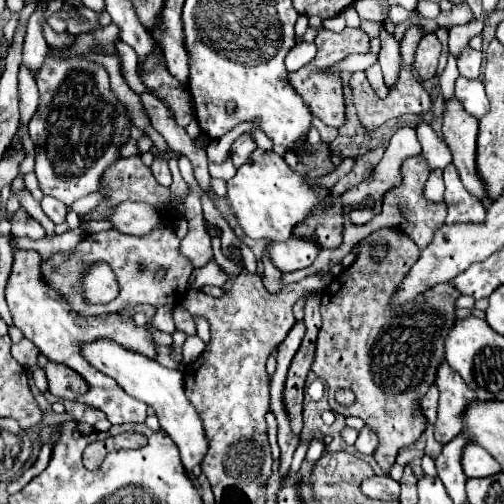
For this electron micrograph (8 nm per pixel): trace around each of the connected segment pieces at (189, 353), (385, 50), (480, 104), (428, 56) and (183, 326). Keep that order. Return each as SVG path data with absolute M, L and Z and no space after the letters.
M197 335L195 337L189 337L185 341L185 345L183 345L183 359L185 359L185 363L195 361L203 353L203 349L205 349L205 343Z
M381 27L379 33L381 39L381 51L379 51L379 63L383 67L383 77L385 77L385 85L393 87L399 75L399 67L401 67L401 55L399 55L399 43L397 39L385 29Z
M459 77L455 83L455 97L459 99L459 103L463 103L465 111L469 115L473 115L477 121L481 121L483 115L487 115L489 99L487 99L483 83L479 79Z
M427 33L415 51L415 63L413 63L413 67L421 79L431 79L437 73L439 55L441 55L441 43L439 43L437 35Z
M177 305L175 311L173 311L173 319L175 319L177 331L183 331L185 335L195 335L195 323L193 323L193 317L191 317L191 313L185 311L185 307Z

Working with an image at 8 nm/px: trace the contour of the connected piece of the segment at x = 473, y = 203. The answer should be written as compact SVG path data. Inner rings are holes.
M453 165L445 167L443 179L445 179L445 205L447 205L445 225L483 222L486 217L484 206L476 197L465 191Z

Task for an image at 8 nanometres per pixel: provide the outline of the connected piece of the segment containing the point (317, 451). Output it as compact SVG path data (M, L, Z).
M311 441L311 443L309 443L309 449L307 449L307 455L305 455L305 461L317 463L317 459L321 457L323 451L325 451L325 447L323 447L321 441Z

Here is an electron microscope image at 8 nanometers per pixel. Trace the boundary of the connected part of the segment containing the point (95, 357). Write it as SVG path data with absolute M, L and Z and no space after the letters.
M95 339L91 343L89 341L79 343L79 353L95 369L113 377L133 399L139 399L155 409L161 429L179 447L183 467L187 471L191 471L197 463L203 461L203 457L207 453L207 439L205 439L203 423L201 423L199 415L195 413L193 405L187 401L187 397L183 393L183 373L181 371L167 369L167 367L159 365L155 359L147 359L145 355L139 355L137 351L127 351L125 347L119 347L119 343L111 343L111 339Z

